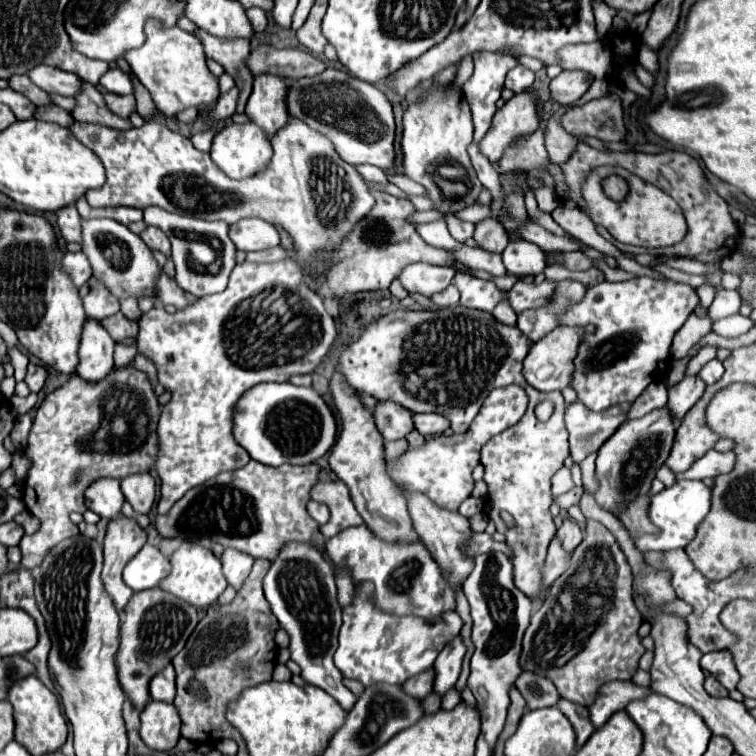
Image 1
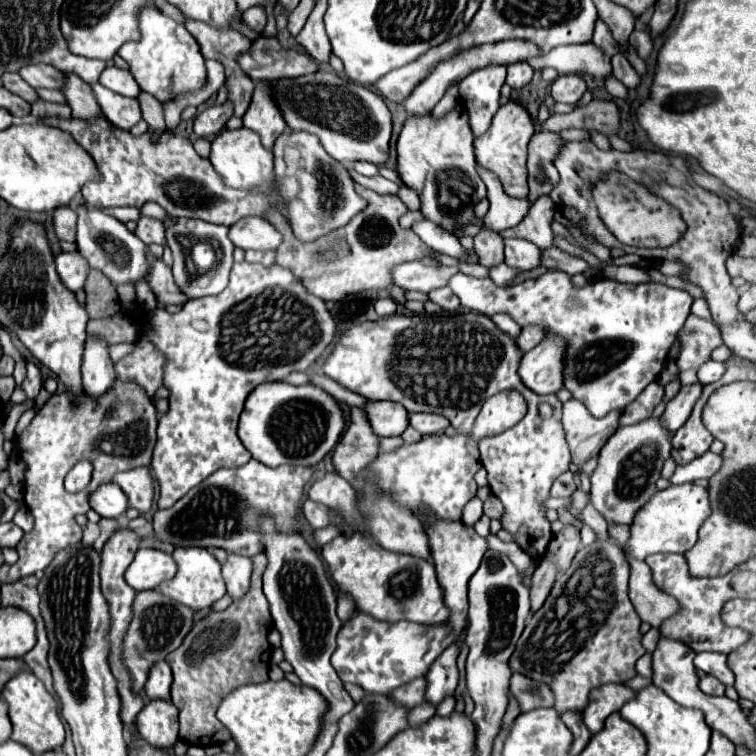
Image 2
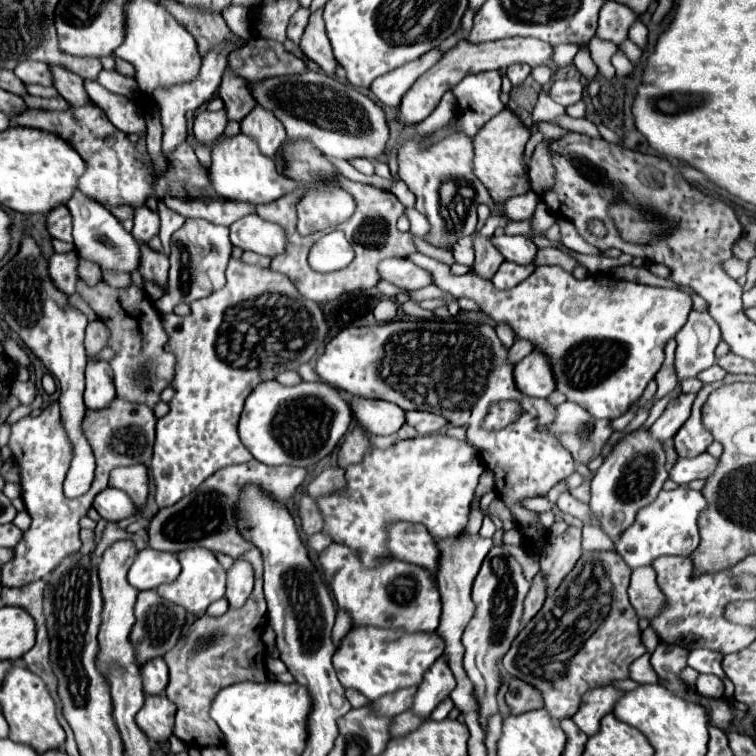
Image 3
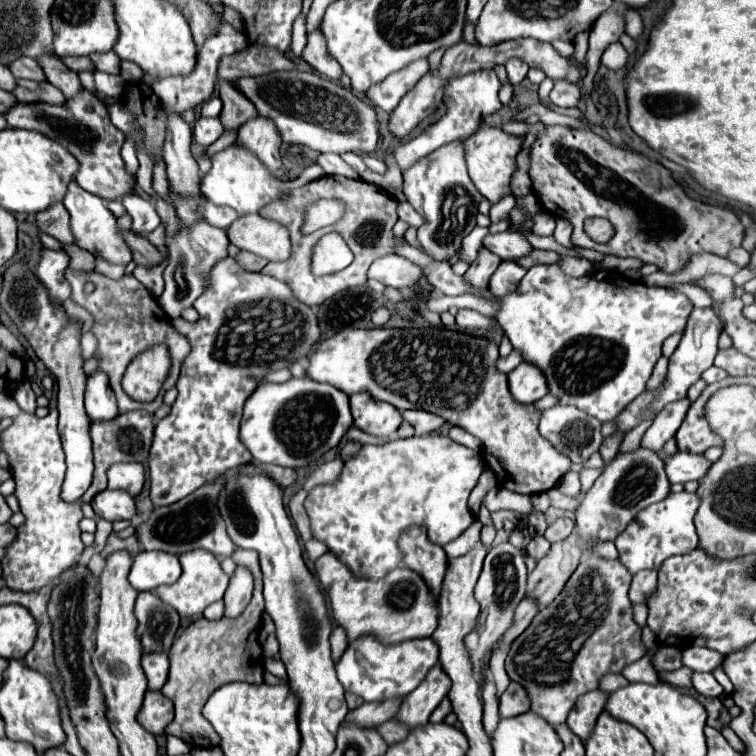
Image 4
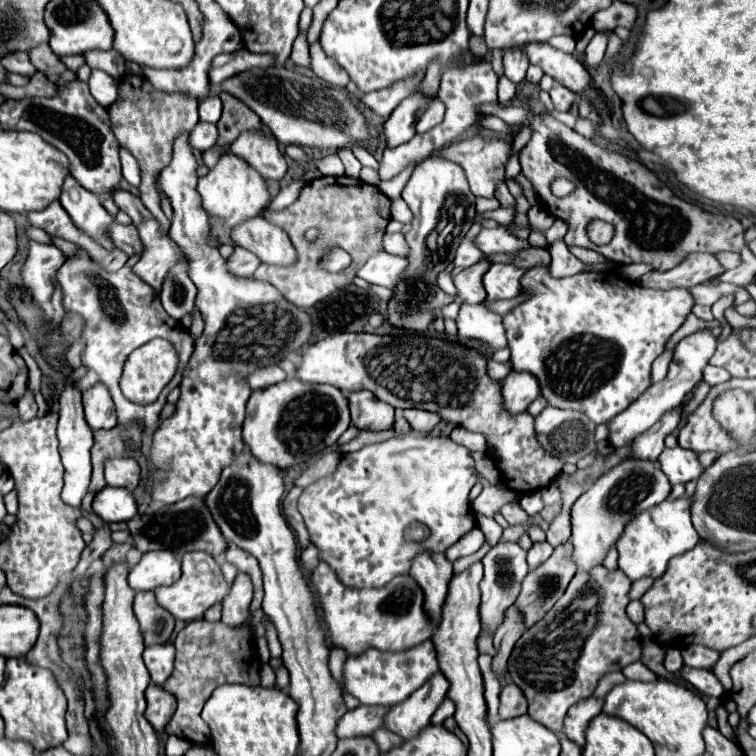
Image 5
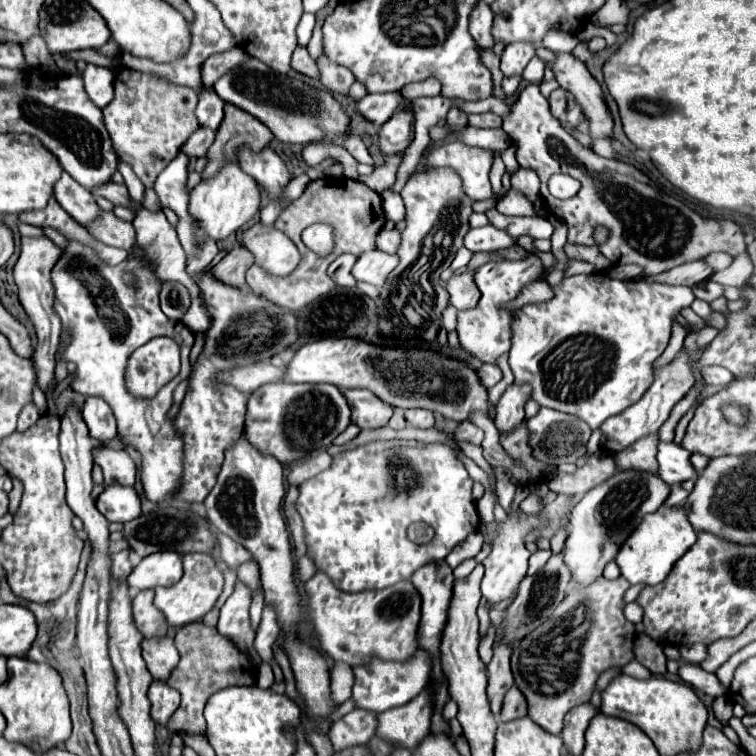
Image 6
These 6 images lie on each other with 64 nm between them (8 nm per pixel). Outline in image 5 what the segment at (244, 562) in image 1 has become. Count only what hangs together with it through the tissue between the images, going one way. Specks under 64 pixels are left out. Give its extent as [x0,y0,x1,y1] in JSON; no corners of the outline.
[222,574,252,628]

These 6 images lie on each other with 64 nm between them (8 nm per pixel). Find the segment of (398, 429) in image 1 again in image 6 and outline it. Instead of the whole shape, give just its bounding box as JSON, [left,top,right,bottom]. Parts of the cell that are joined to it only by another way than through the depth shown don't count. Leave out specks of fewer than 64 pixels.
[344,390,392,428]

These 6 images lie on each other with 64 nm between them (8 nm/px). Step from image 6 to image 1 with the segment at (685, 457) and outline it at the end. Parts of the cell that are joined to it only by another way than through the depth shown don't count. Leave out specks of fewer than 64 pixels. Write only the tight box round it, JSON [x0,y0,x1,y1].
[676,450,734,480]

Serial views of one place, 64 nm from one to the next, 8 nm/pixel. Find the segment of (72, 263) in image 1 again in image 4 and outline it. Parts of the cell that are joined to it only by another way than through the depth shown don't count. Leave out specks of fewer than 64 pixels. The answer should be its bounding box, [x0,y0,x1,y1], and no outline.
[34,248,70,304]

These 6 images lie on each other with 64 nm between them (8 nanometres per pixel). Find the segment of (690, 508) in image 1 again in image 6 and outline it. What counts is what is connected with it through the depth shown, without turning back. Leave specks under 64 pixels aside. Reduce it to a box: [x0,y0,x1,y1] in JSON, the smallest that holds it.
[616,506,696,586]

